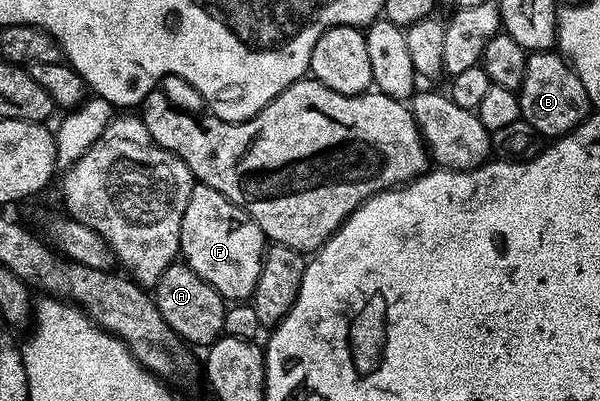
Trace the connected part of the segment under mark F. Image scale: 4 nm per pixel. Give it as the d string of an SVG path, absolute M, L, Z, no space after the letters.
M194 185L181 221L180 257L230 303L252 299L265 259L267 239L255 220L210 186Z

